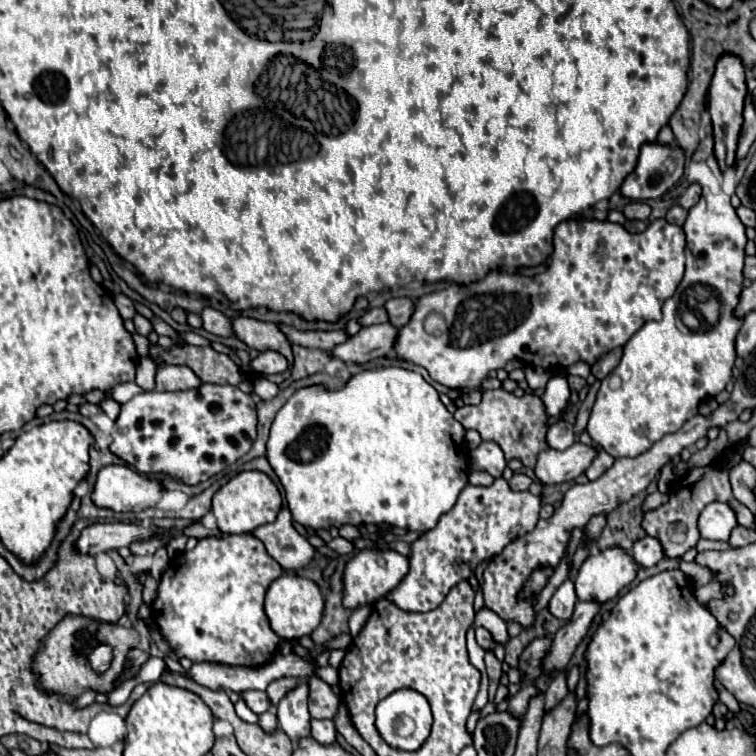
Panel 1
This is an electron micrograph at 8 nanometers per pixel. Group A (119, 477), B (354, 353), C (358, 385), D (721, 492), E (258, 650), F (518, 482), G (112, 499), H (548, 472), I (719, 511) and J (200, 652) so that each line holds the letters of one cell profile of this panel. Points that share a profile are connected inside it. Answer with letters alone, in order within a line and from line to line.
A G
B
C
D
E J
F
H
I

